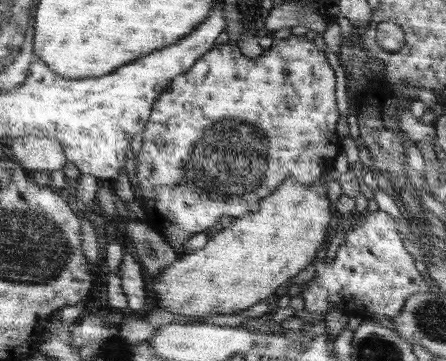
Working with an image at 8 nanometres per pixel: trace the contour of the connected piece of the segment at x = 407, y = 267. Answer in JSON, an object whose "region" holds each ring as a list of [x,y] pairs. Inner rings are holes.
{"region":[[[377,210],[365,216],[365,223],[348,230],[347,237],[330,262],[318,259],[314,263],[315,276],[302,285],[300,296],[309,313],[324,313],[335,309],[337,303],[355,299],[365,311],[393,319],[404,309],[404,303],[416,293],[427,293],[423,277],[415,269],[413,257],[405,251],[397,235],[395,221],[385,211]]]}

